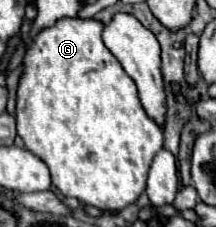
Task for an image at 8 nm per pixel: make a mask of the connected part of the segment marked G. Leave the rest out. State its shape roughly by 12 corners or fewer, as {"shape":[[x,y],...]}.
{"shape":[[42,29],[18,135],[64,197],[120,211],[162,127],[102,43]]}

